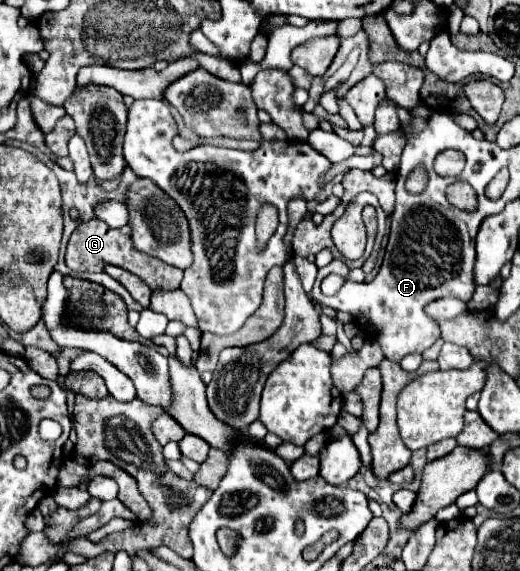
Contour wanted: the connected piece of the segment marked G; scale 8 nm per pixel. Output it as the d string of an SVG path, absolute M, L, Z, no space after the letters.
M96 217L80 223L76 227L76 231L72 233L72 237L68 241L68 249L66 249L66 265L72 271L92 271L92 273L104 271L106 265L116 265L116 267L122 267L122 269L138 275L142 281L146 281L150 285L150 289L156 289L156 287L174 289L182 281L182 269L162 263L160 259L154 259L152 255L146 255L146 253L134 249L132 229L128 225L124 225L120 229L110 229L104 221L100 221Z

